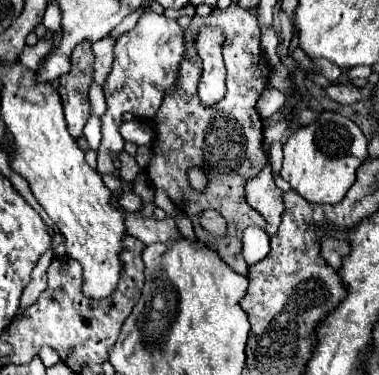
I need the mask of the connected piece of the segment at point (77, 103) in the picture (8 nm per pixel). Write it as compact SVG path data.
M80 44L72 52L72 70L60 76L60 98L64 106L64 116L68 122L68 132L74 138L82 136L82 128L90 116L88 86L92 82L92 50L90 44Z

